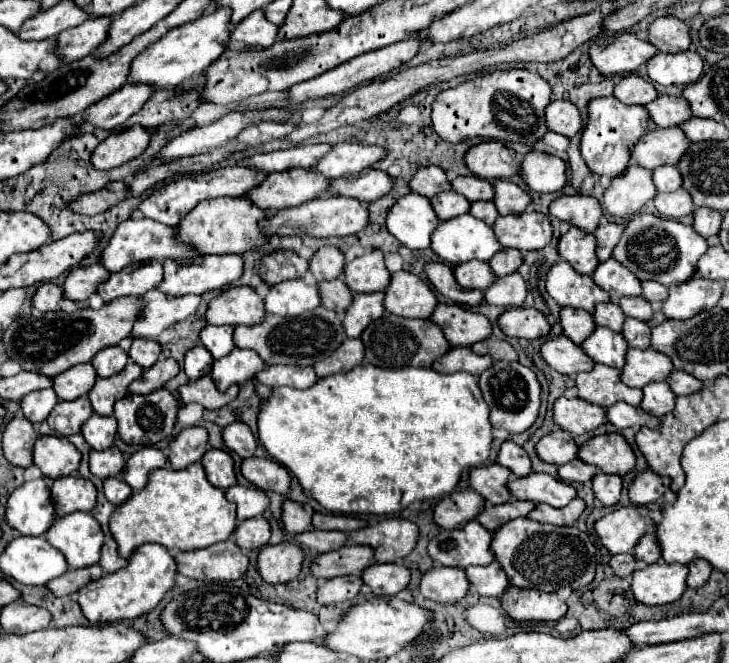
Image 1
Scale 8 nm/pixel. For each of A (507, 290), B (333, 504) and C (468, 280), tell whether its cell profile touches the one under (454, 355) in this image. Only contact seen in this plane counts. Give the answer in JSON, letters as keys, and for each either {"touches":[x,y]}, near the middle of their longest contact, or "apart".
{"A":"apart","B":{"touches":[454,372]},"C":"apart"}

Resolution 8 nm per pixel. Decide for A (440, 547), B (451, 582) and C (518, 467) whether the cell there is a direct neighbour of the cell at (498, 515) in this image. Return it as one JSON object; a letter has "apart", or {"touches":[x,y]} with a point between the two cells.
{"A":{"touches":[484,526]},"B":"apart","C":"apart"}

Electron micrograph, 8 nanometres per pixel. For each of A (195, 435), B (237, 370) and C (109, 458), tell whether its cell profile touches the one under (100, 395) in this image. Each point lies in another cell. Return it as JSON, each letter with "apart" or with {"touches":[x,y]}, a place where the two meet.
{"A":"apart","B":"apart","C":"apart"}

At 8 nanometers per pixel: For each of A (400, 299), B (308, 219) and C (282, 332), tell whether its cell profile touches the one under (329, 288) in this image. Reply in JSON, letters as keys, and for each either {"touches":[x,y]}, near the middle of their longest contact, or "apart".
{"A":"apart","B":"apart","C":{"touches":[332,310]}}

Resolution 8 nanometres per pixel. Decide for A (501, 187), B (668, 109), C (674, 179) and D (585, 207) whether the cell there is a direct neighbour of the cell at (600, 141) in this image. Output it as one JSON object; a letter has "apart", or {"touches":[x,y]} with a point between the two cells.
{"A":"apart","B":{"touches":[650,116]},"C":"apart","D":"apart"}

